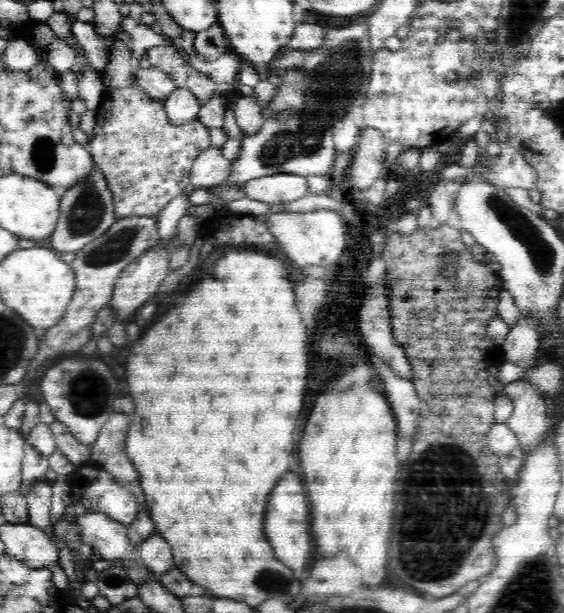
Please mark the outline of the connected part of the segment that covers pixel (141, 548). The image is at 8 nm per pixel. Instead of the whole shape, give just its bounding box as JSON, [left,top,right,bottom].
[136,533,174,575]

